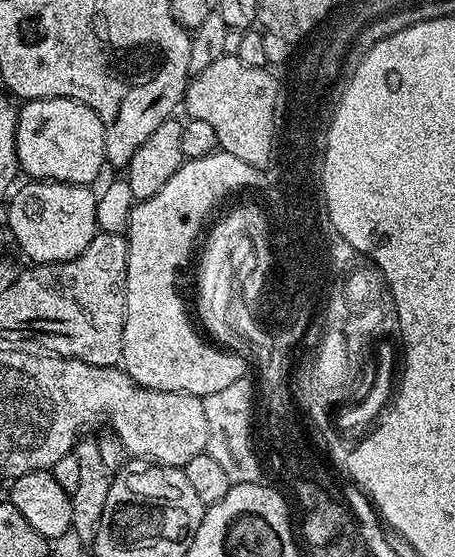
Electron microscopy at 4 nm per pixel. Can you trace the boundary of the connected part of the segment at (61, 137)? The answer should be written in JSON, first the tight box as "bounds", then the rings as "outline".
{"bounds":[16,99,107,184],"outline":[[[32,99],[18,107],[16,157],[21,174],[34,181],[93,184],[93,179],[107,166],[104,125],[88,105],[75,99]]]}

